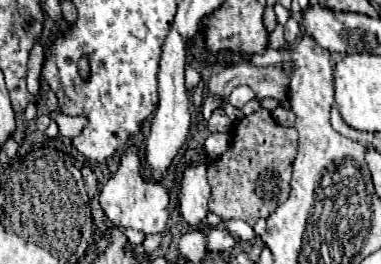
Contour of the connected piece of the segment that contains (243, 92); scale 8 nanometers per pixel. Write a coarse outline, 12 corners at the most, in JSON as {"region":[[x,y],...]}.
{"region":[[237,86],[227,96],[227,102],[241,108],[253,100],[255,94],[249,86]]}

